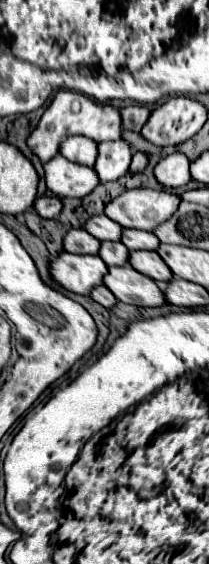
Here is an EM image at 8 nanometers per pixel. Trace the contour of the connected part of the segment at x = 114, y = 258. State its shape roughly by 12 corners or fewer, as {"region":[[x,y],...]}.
{"region":[[116,241],[100,245],[100,259],[110,265],[128,265],[128,249]]}

